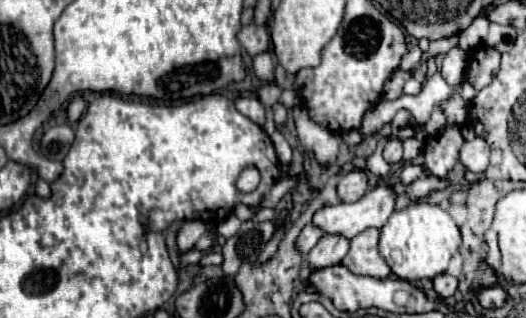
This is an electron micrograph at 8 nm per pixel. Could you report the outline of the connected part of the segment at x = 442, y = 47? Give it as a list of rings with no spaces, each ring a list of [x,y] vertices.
[[[451,36],[450,38],[443,38],[437,41],[430,42],[429,50],[426,54],[424,52],[421,57],[421,65],[422,67],[426,67],[426,61],[429,57],[435,57],[438,54],[446,54],[449,52],[454,46],[458,45],[459,37]]]

